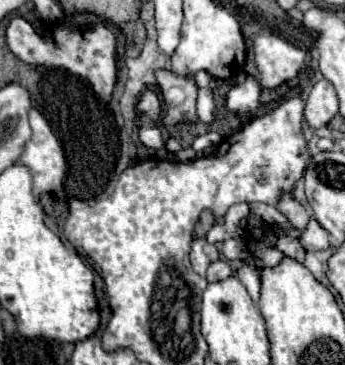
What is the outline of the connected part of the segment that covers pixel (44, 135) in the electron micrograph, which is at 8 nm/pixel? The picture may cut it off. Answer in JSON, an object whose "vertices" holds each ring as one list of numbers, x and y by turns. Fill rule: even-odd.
{"vertices":[[30,108,28,118,32,136,26,142,26,148,22,150,22,156,16,160,16,164,22,164,30,170,32,192,36,200,40,200,42,194,60,196,62,182,66,178,66,158,62,144,36,108]]}

